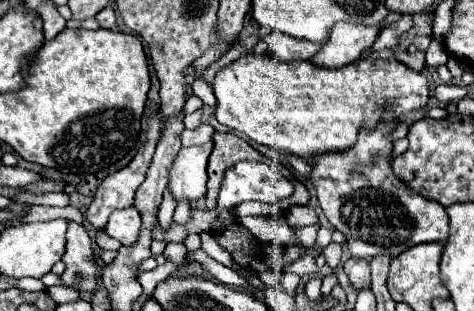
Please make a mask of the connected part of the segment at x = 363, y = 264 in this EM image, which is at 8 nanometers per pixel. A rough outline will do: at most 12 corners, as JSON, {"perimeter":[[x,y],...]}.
{"perimeter":[[348,258],[348,280],[356,292],[370,288],[370,264]]}

